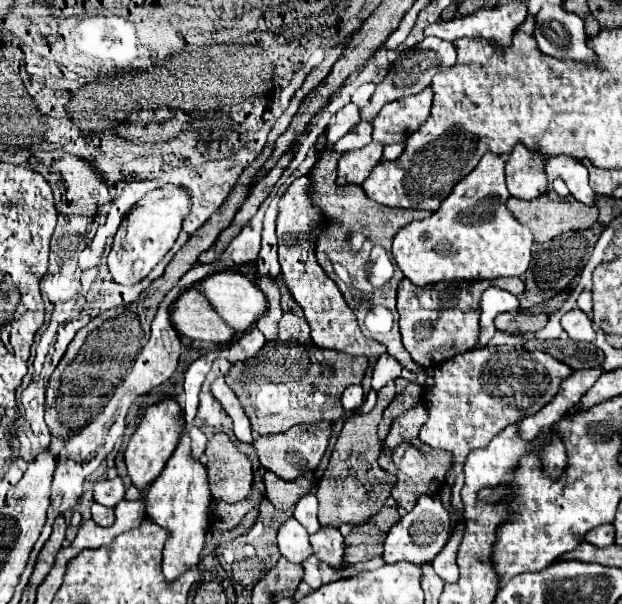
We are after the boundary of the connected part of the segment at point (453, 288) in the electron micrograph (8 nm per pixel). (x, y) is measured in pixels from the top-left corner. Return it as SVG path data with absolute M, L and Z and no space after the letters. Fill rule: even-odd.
M406 277L398 285L398 313L400 313L400 333L402 333L402 343L406 351L412 355L412 359L418 365L424 367L434 367L438 363L432 361L444 361L446 357L454 357L458 353L464 353L468 349L474 349L478 341L478 319L480 319L480 309L478 301L480 295L488 287L498 287L504 289L512 295L520 295L524 291L524 281L520 277L498 277L492 281L440 281L440 285L430 285L430 287L414 287L412 281ZM430 291L430 299L434 307L424 307L420 301L420 293Z

